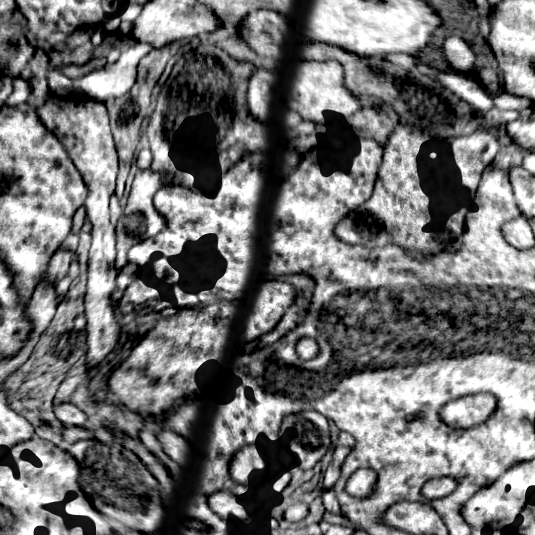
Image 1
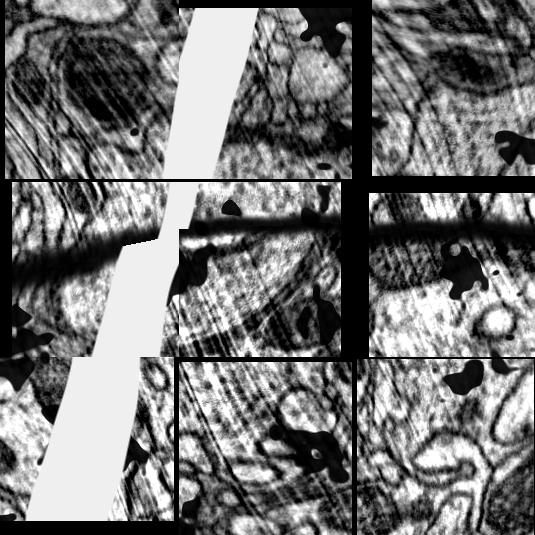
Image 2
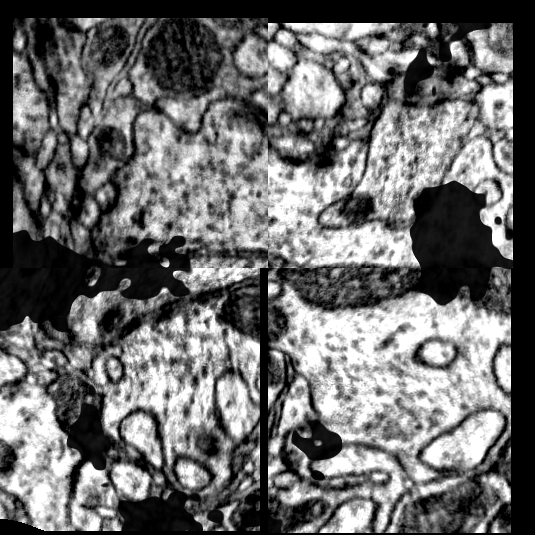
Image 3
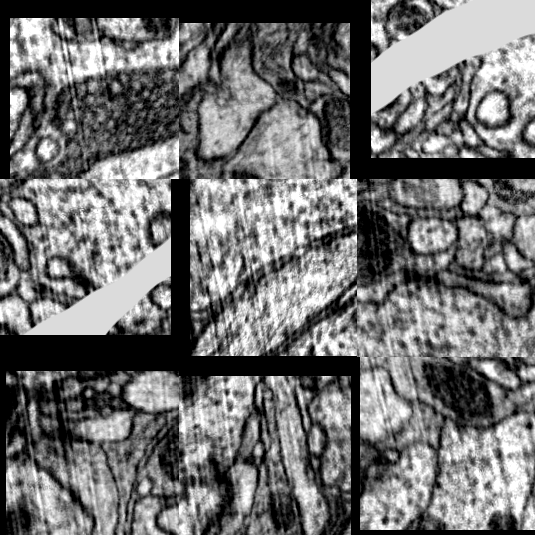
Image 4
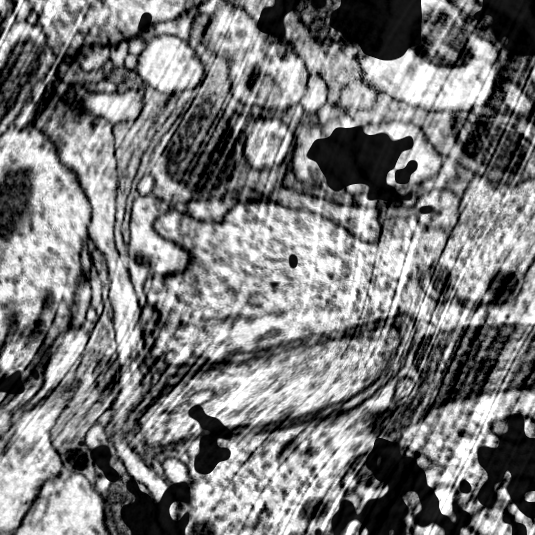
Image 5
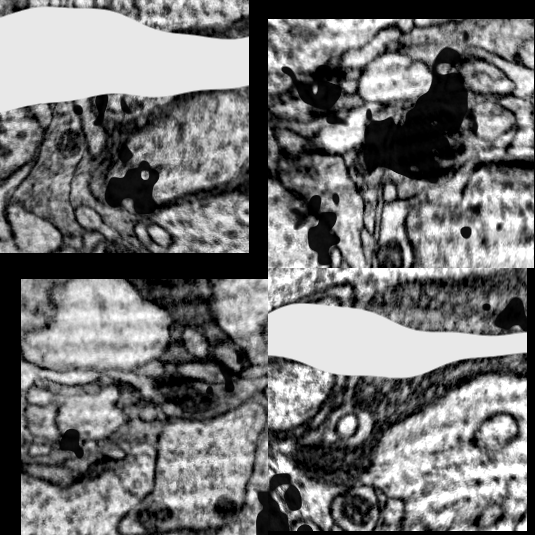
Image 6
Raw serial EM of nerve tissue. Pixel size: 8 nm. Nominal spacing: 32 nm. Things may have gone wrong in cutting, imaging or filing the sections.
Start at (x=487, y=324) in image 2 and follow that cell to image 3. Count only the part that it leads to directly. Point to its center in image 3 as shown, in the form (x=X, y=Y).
(x=437, y=353)

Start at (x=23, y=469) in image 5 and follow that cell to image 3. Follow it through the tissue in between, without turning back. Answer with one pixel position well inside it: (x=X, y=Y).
(x=1, y=369)

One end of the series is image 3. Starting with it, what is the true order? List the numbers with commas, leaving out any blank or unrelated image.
3, 2, 6, 1, 4, 5

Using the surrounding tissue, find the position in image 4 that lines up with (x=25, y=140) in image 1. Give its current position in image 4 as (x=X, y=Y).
(x=24, y=485)

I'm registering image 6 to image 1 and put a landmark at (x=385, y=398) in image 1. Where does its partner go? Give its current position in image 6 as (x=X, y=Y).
(x=422, y=446)

